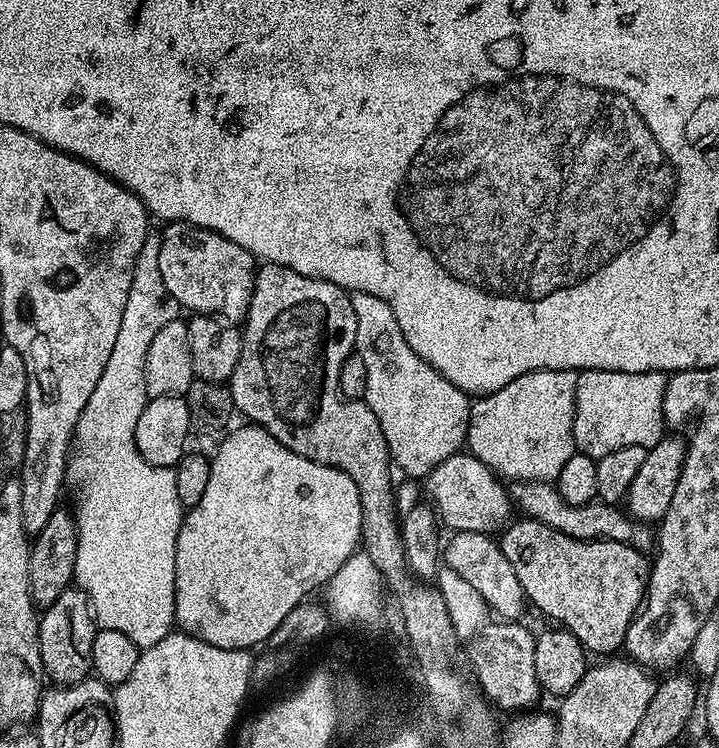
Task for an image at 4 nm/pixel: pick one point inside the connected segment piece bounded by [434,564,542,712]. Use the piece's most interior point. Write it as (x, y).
(502, 652)

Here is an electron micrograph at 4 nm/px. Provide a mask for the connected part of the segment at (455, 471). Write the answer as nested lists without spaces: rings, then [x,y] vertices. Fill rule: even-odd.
[[[457,454],[446,458],[446,462],[442,462],[433,472],[428,473],[426,483],[428,483],[428,492],[432,495],[430,500],[437,517],[445,525],[448,523],[449,529],[458,532],[495,533],[495,528],[503,529],[509,523],[508,515],[514,512],[513,505],[510,503],[509,489],[505,485],[500,485],[503,484],[501,479],[491,468],[481,464],[480,459],[471,454]]]

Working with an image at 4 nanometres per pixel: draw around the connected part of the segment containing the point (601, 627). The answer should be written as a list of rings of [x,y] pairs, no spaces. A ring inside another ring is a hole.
[[[521,519],[517,524],[509,523],[503,529],[504,537],[499,537],[498,543],[502,554],[506,554],[506,558],[514,566],[514,574],[518,574],[518,582],[531,607],[533,604],[538,611],[557,620],[555,623],[572,632],[589,653],[619,653],[624,647],[626,632],[630,630],[632,621],[636,619],[646,600],[650,564],[647,559],[644,561],[645,553],[622,541],[579,540],[552,529],[542,521]]]

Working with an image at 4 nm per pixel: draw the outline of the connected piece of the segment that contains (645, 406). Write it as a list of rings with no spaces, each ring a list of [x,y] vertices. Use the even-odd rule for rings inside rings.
[[[584,370],[577,375],[572,440],[575,451],[597,461],[622,446],[653,448],[666,435],[664,391],[668,376],[663,372],[615,372]]]

